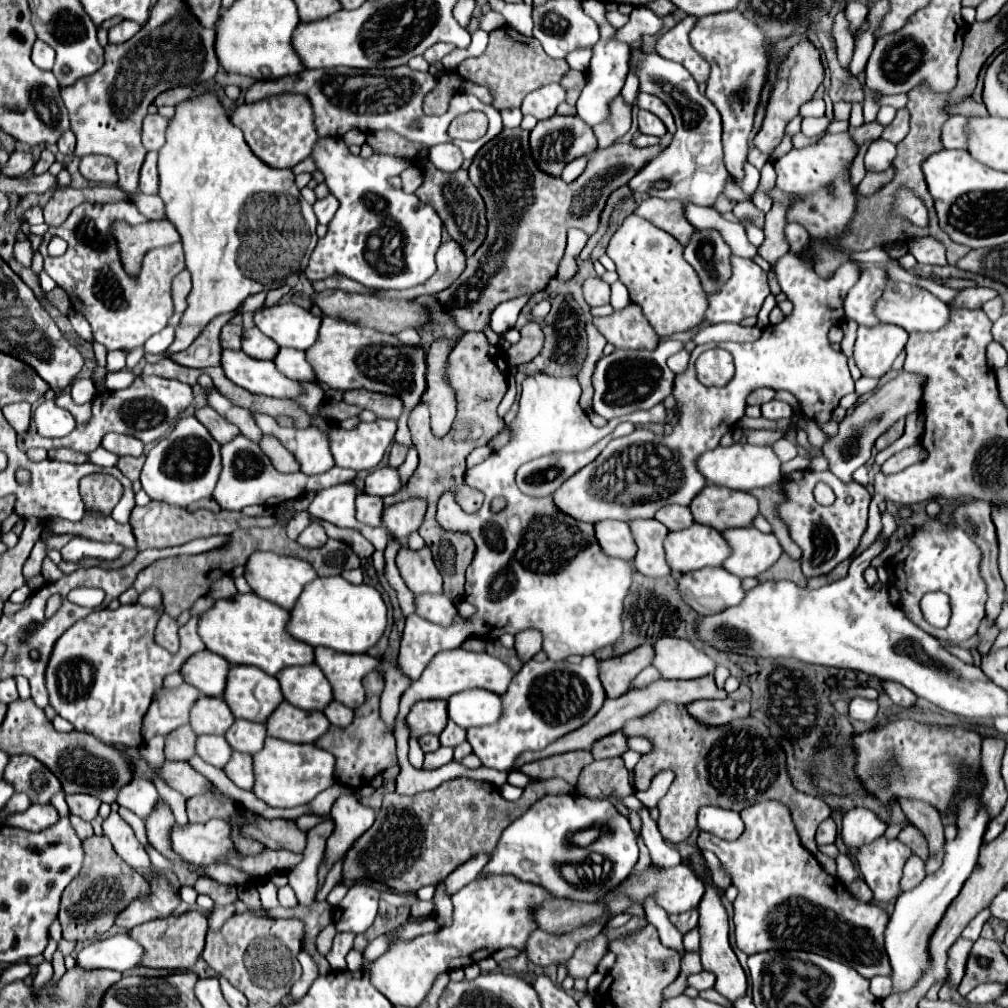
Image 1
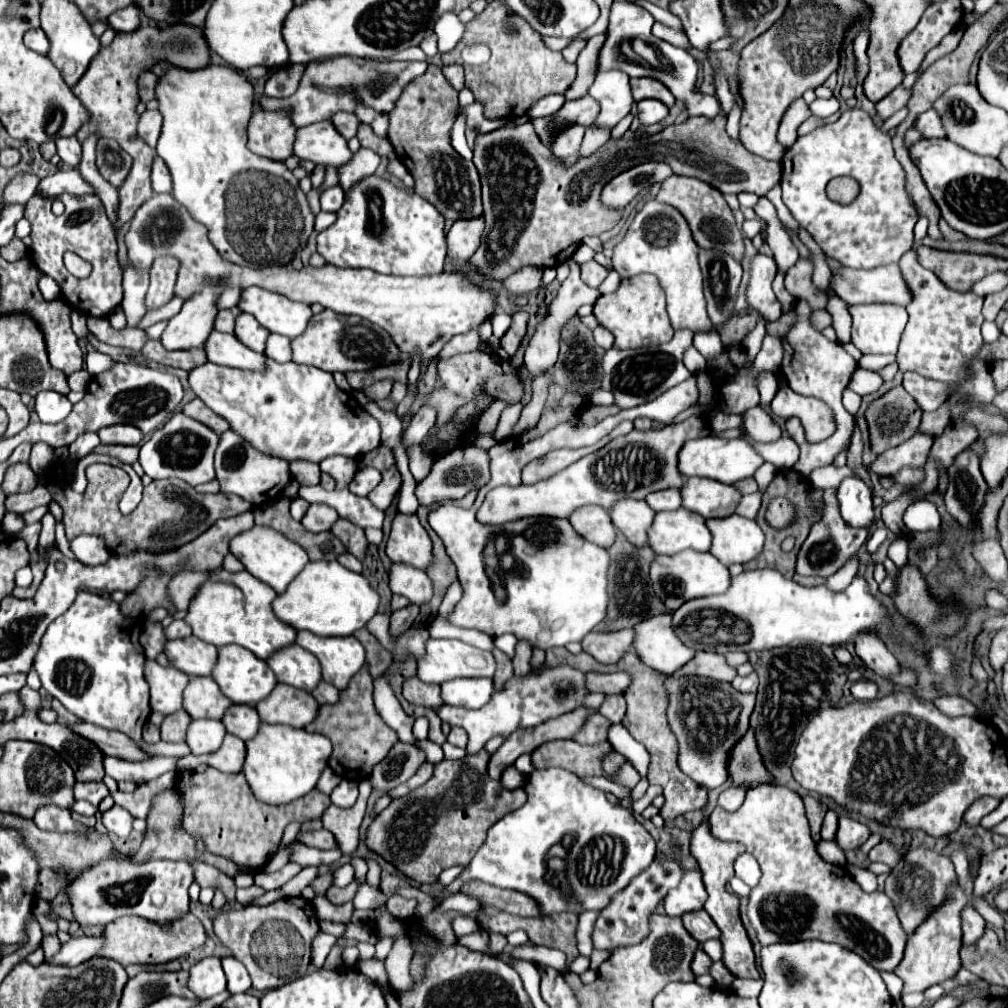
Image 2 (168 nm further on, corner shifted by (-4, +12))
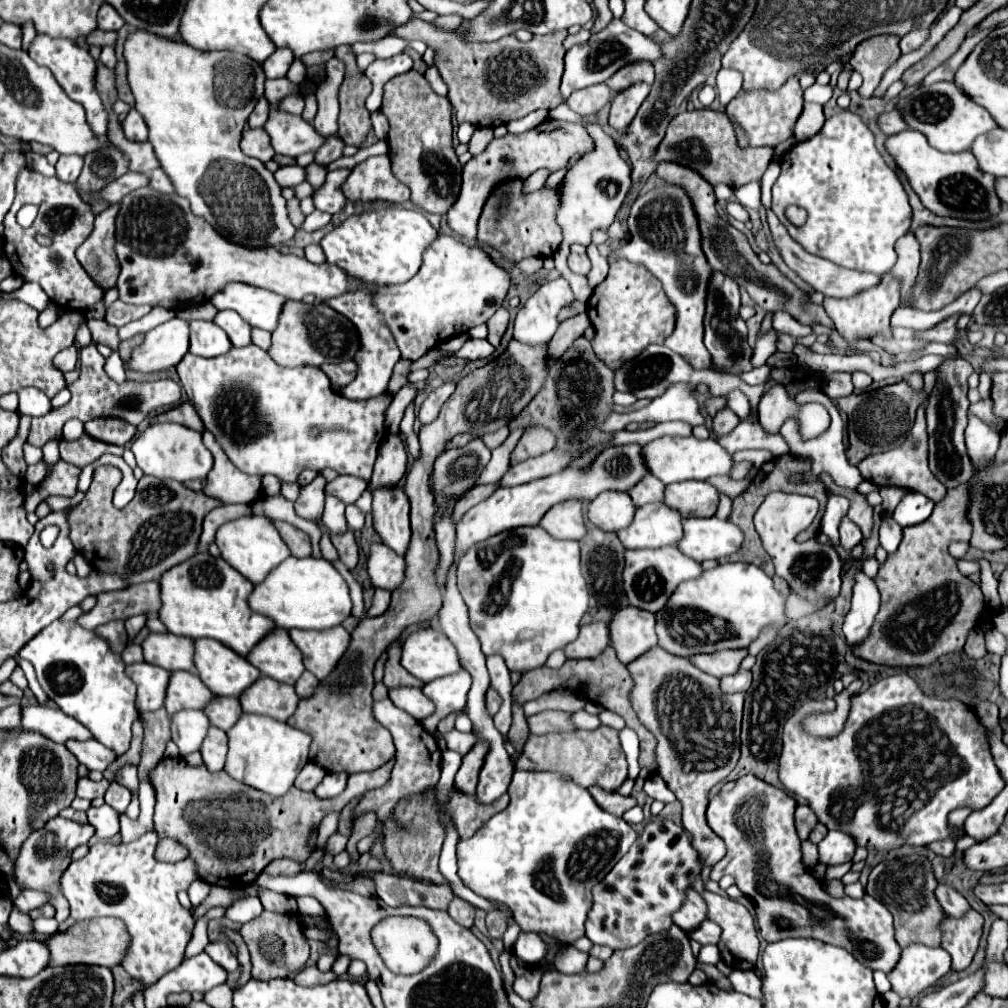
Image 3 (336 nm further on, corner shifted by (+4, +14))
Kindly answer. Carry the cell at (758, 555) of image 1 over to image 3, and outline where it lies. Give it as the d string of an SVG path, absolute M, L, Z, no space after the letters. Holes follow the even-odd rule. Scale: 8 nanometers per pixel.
M685 518L685 540L679 548L697 562L719 560L735 554L745 540L745 534L731 520L711 518Z

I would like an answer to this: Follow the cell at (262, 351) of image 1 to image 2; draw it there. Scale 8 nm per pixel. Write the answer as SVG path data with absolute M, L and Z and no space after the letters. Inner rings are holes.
M241 312L235 322L235 336L247 348L251 348L255 352L265 352L265 342L267 342L269 330L265 330L251 314Z

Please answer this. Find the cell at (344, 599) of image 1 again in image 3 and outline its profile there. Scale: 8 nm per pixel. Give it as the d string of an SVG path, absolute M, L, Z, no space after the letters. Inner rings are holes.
M295 558L281 562L265 582L257 584L253 596L249 596L249 606L263 616L269 616L279 628L291 630L325 630L339 626L347 616L351 616L351 596L347 582L335 570L335 566L323 558Z

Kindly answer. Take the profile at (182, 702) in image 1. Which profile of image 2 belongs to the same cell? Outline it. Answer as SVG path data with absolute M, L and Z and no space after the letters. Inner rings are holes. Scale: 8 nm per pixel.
M155 660L145 662L145 680L151 686L151 710L161 714L173 714L181 710L183 690L189 682L181 670L171 666L159 666Z

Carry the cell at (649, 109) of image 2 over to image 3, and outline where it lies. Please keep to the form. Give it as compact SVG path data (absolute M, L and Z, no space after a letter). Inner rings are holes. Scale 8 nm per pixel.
M635 84L633 88L629 88L627 92L615 94L613 102L611 102L611 114L609 114L609 124L615 130L623 130L631 124L631 120L637 116L641 104L645 102L645 98L649 96L651 86L647 84Z

